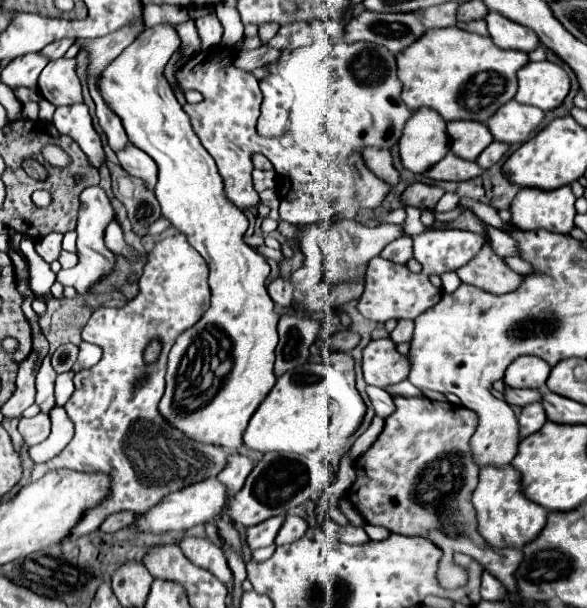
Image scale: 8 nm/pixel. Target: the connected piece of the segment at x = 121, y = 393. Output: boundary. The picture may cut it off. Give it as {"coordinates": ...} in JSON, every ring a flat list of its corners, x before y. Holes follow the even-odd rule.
{"coordinates":[[174,234,160,240,148,256,150,260,138,280,138,296,122,308,98,308,84,326,82,340,100,346,104,354,96,366,74,376,76,390,64,404,64,410,76,426,76,434,58,456,38,464,32,472,32,480,40,480,44,474,60,468,88,474,102,472,110,476,106,500,84,512,70,530,68,540,98,530,106,516,118,510,142,514,170,492,218,476,230,458,226,448,198,444,186,438,184,432,168,424,158,412,158,402,164,394,166,354,174,340,184,330,192,328,208,310,208,266,200,252,188,244,186,234],[152,340,162,344,162,352,156,362,146,364,144,350],[140,376,148,376,148,380,144,386,134,388,134,382]]}

